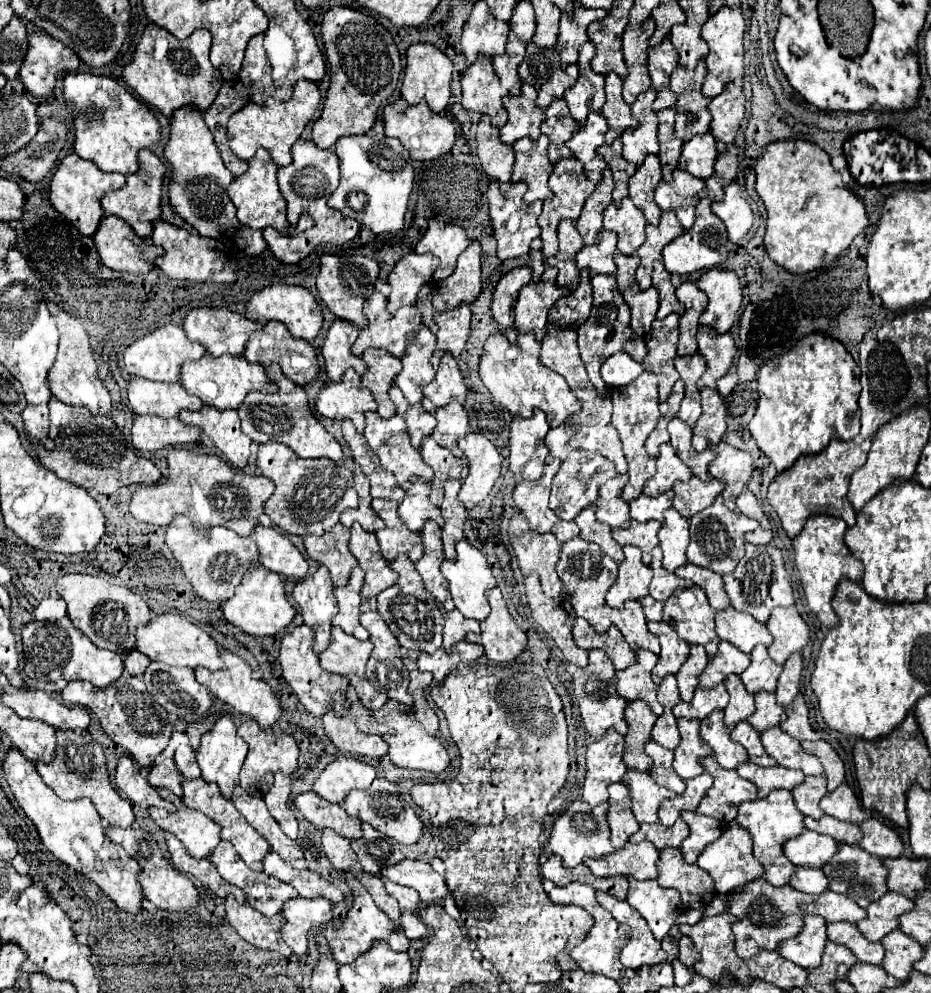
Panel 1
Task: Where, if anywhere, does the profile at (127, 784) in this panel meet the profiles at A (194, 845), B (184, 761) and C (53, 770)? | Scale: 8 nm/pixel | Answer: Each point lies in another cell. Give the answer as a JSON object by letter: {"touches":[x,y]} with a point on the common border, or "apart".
{"A":{"touches":[159,793]},"B":"apart","C":{"touches":[123,796]}}

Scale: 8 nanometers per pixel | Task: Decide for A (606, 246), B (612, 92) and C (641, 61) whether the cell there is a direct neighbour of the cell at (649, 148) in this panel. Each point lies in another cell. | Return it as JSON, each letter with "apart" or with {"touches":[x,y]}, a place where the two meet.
{"A":"apart","B":{"touches":[632,119]},"C":{"touches":[639,95]}}

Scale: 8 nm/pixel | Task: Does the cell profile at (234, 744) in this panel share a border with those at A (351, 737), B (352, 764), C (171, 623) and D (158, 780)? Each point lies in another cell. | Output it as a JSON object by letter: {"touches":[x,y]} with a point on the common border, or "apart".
{"A":"apart","B":"apart","C":"apart","D":"apart"}

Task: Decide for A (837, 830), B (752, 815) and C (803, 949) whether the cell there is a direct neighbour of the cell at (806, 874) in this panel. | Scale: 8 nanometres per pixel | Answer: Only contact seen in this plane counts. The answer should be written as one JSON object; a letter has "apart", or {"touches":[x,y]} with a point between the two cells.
{"A":"apart","B":{"touches":[793,875]},"C":"apart"}

